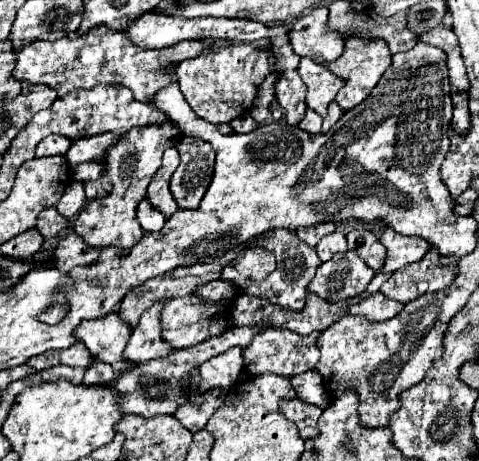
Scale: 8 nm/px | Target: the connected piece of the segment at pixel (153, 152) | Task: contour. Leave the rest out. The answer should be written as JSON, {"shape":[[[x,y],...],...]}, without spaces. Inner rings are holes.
{"shape":[[[173,121],[167,123],[153,123],[153,125],[143,125],[143,127],[131,127],[127,135],[109,147],[107,157],[105,157],[105,173],[111,179],[111,193],[105,199],[93,199],[87,201],[83,211],[73,223],[75,233],[91,247],[103,247],[103,245],[115,245],[115,247],[131,247],[135,245],[143,229],[139,227],[139,221],[135,219],[135,207],[147,193],[147,185],[155,171],[161,167],[161,155],[167,147],[175,147],[181,139],[179,125]]]}

